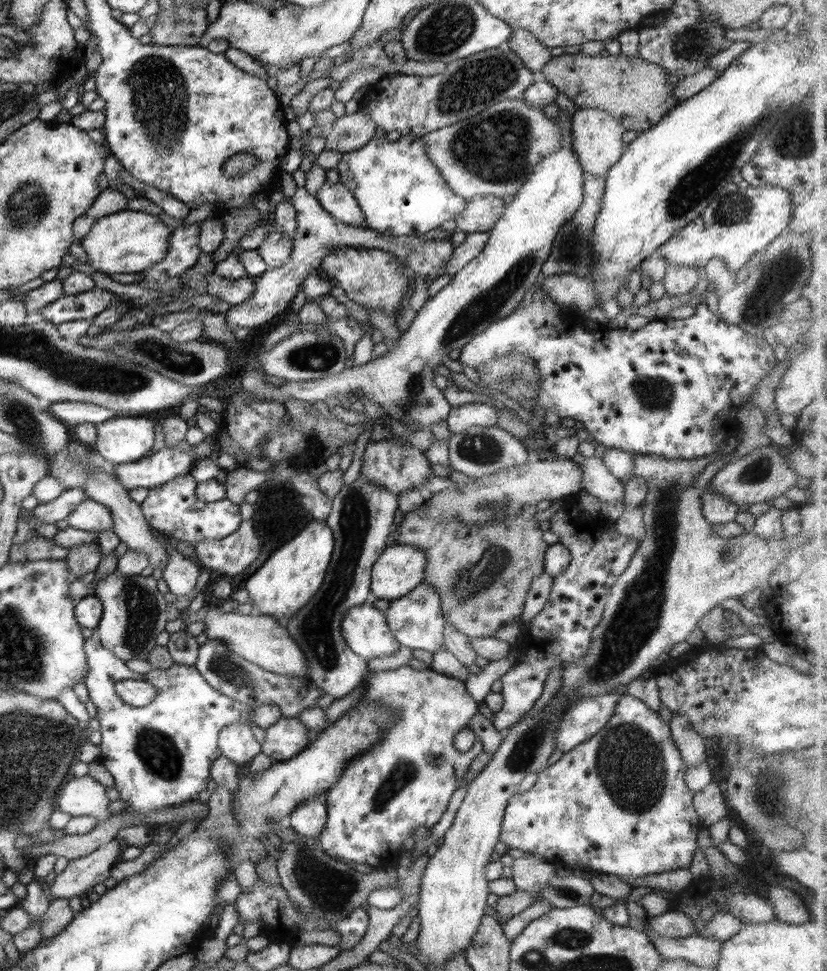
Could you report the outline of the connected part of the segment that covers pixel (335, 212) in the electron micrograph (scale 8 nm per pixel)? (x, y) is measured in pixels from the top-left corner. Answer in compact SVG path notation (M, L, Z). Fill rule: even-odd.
M325 182L316 192L315 197L324 207L324 210L341 223L367 228L363 210L354 198L352 191L343 184L339 182L327 184Z

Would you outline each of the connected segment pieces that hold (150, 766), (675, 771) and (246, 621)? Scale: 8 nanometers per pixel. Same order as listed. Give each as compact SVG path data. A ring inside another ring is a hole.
M96 634L84 640L84 654L87 655L88 663L84 684L89 691L89 698L96 706L102 736L98 745L101 750L98 761L104 764L113 776L114 788L120 793L120 799L130 806L119 814L148 816L152 811L196 800L202 790L211 788L210 765L221 755L217 745L219 732L235 722L250 723L248 714L250 711L254 714L253 706L218 692L208 684L195 666L174 663L170 668L153 668L146 674L134 672L126 666L124 660L103 648ZM128 679L145 680L154 684L159 693L152 704L134 708L118 696L116 682Z
M624 693L616 704L613 715L602 730L599 730L592 738L574 747L572 751L565 752L554 764L548 765L546 770L538 774L536 784L529 790L521 793L517 792L513 795L505 808L500 840L509 844L512 849L541 854L553 865L573 867L576 864L585 864L594 870L608 875L614 874L617 877L633 876L638 878L639 876L657 875L682 867L690 867L694 853L700 847L697 843L697 834L701 831L702 822L693 803L693 792L686 786L686 771L687 764L672 738L669 724L664 722L658 711L652 710L645 702Z
M207 605L208 613L201 621L205 622L202 634L206 633L208 640L222 640L228 650L244 657L248 662L261 666L268 672L281 674L290 678L301 678L307 674L307 658L304 656L300 646L292 640L288 630L283 623L268 615L244 615L236 611L222 612L216 611L220 605Z

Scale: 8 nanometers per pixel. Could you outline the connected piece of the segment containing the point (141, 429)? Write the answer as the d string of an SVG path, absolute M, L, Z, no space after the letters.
M112 417L96 425L94 452L115 465L134 462L149 455L155 441L155 422L148 417Z

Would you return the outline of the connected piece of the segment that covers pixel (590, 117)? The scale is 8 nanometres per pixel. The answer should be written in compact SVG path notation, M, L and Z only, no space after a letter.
M578 108L571 116L572 151L586 174L605 178L610 168L620 161L626 145L622 141L622 123L599 108Z

